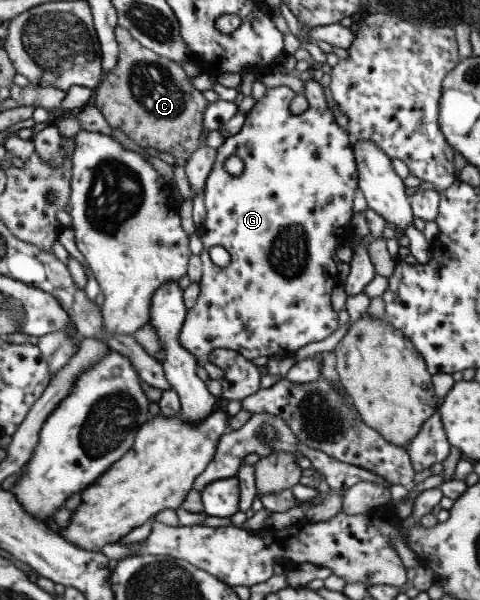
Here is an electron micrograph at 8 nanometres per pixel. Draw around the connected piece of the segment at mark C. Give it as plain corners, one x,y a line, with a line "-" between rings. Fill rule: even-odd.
117,26
114,31
118,43
117,65
113,71
102,75
99,85
94,90
93,106
104,119
106,128
125,133
136,143
152,153
163,152
185,161
200,148
200,135
204,133
204,114
208,100
196,89
179,62
161,57
158,53
143,47
124,27

